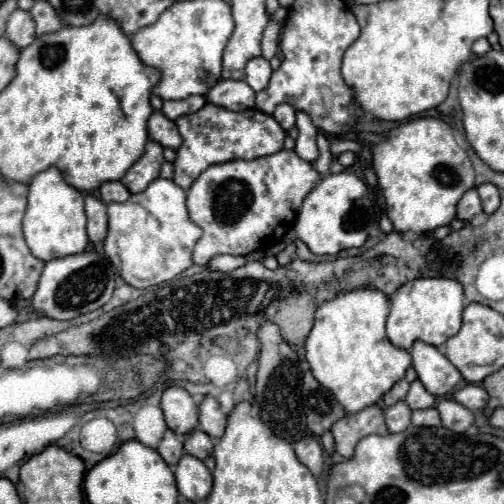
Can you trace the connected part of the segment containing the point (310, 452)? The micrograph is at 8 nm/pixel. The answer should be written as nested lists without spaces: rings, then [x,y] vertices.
[[[312,436],[302,438],[300,442],[294,444],[294,452],[296,452],[298,460],[304,466],[308,466],[308,470],[316,478],[322,476],[322,468],[324,468],[324,456],[322,454],[324,454],[324,450],[322,450],[322,446],[320,446],[320,442],[316,438],[312,438]]]

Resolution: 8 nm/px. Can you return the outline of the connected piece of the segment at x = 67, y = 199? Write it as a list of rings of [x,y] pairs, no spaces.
[[[48,168],[32,178],[28,186],[28,208],[24,214],[24,236],[30,252],[38,260],[48,262],[68,254],[82,254],[89,243],[86,223],[84,196],[68,186],[56,168]]]

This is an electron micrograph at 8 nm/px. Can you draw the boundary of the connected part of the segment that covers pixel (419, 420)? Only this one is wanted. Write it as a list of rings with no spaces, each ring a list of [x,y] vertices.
[[[436,408],[414,410],[414,412],[412,412],[412,424],[414,424],[414,426],[440,426],[438,410],[436,410]]]

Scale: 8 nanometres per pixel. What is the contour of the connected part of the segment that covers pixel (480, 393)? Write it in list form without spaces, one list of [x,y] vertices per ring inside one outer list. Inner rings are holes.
[[[466,384],[464,388],[460,388],[452,394],[452,400],[460,402],[462,406],[468,406],[468,410],[482,410],[488,402],[488,394],[482,386]]]

